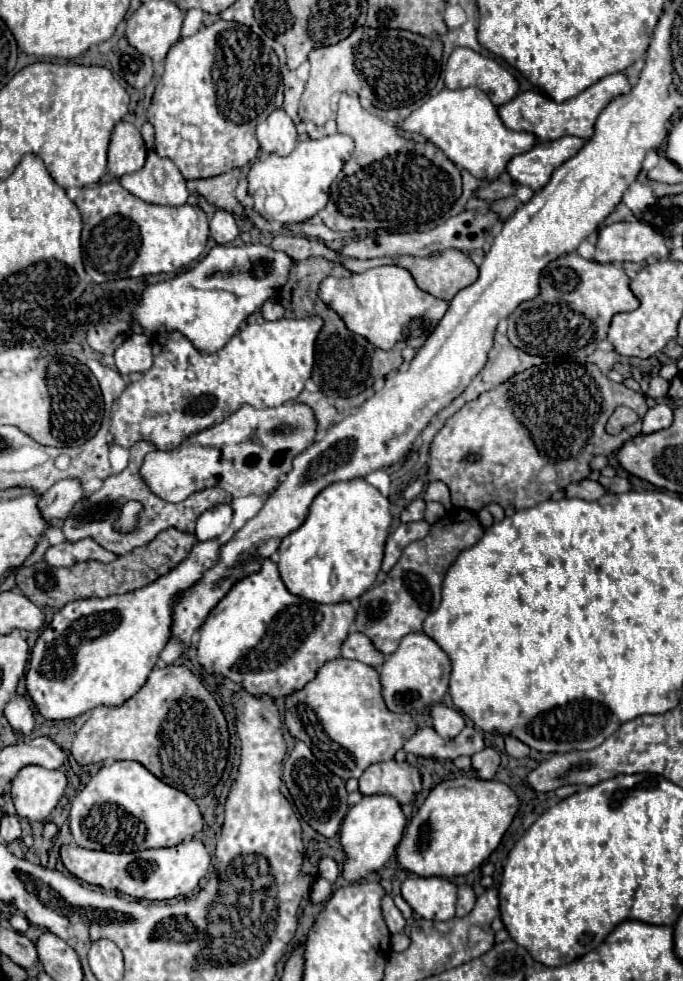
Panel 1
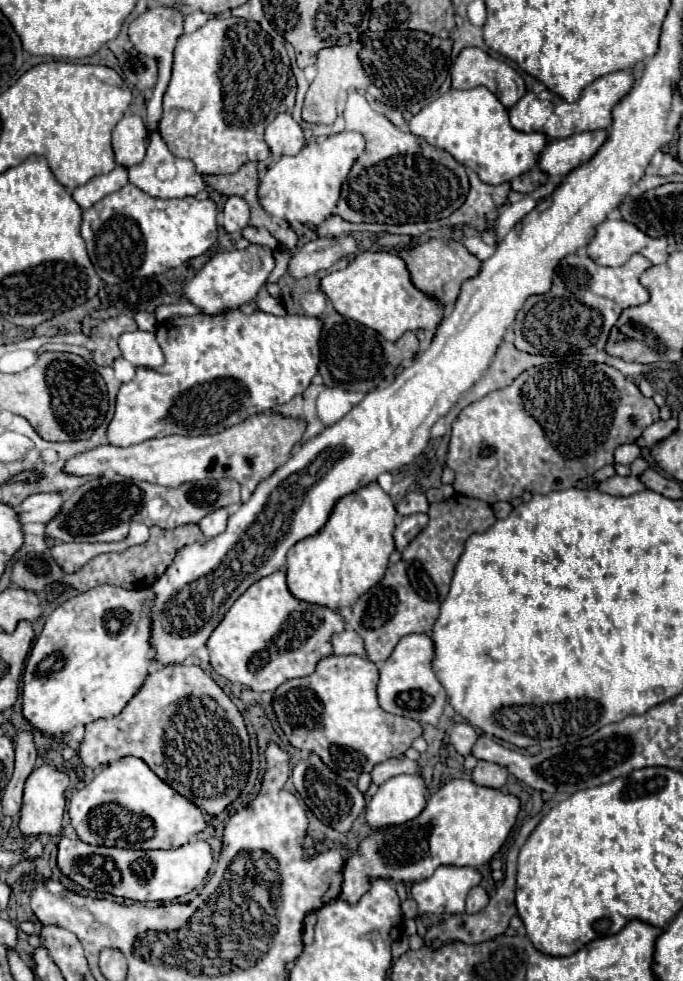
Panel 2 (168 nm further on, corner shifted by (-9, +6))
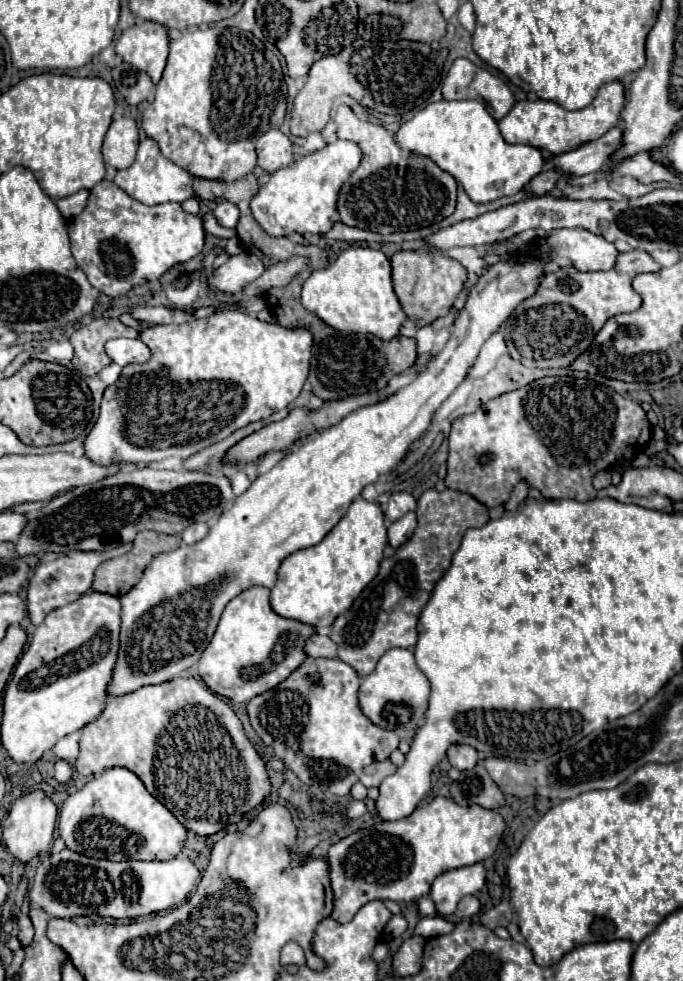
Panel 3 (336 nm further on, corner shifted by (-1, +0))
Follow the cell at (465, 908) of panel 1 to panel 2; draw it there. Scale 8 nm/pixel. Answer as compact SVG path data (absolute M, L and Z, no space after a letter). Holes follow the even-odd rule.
M476 885L474 889L470 889L468 899L466 899L466 913L478 913L480 909L484 909L488 903L488 893Z

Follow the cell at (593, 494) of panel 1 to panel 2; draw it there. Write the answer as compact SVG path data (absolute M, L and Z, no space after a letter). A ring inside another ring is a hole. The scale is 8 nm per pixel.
M614 475L614 477L606 479L606 481L600 481L596 485L596 489L602 491L602 493L608 493L608 495L632 495L636 491L642 491L644 485L640 483L638 477L632 477L632 475L630 477Z

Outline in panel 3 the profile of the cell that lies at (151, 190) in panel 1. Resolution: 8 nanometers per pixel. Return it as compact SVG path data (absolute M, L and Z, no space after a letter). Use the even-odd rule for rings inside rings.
M144 139L138 147L138 155L136 155L136 161L128 167L128 169L120 169L116 171L114 175L114 183L124 189L130 197L142 201L144 205L158 205L158 203L168 203L168 201L174 201L174 203L182 203L190 197L194 197L194 191L192 191L192 175L178 167L176 163L172 163L170 159L166 159L160 149L158 149L158 143L154 139Z

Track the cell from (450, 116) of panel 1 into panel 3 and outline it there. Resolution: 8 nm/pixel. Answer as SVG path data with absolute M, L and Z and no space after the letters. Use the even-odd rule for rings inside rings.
M438 101L430 103L422 111L418 111L410 121L402 123L396 133L396 143L410 153L422 155L432 159L440 169L450 173L466 191L466 195L474 203L490 203L500 197L514 195L522 191L534 175L538 175L544 169L544 159L540 149L530 145L508 145L498 129L498 123L492 119L492 115L486 111L482 101Z

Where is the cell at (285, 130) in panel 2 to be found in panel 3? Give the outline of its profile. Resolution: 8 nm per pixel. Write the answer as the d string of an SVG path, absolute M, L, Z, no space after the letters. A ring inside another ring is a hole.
M270 129L256 139L258 165L266 173L274 173L292 163L292 143L280 129Z

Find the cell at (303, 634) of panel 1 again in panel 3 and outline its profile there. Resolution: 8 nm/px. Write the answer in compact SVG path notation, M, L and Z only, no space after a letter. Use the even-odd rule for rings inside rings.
M250 587L226 605L218 629L198 663L198 673L212 693L228 697L234 703L246 703L252 697L274 689L306 659L304 643L314 629L300 621L276 615L268 599L270 589Z

